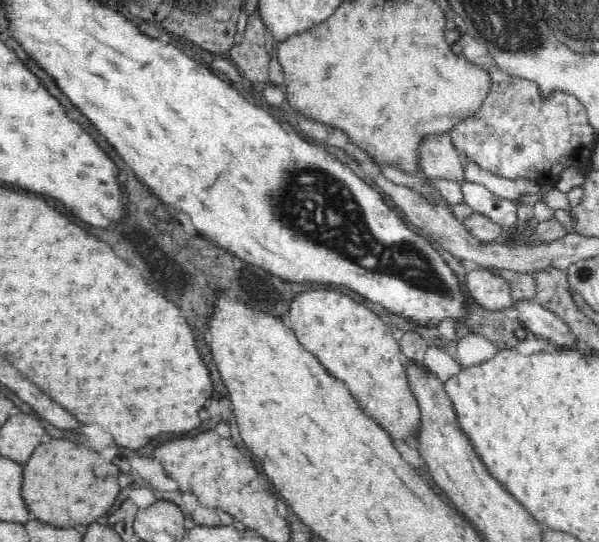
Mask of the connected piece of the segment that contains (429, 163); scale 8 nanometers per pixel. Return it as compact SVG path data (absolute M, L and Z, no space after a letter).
M448 132L425 138L420 143L419 152L418 167L427 179L447 179L459 183L465 181L463 155L453 145Z

